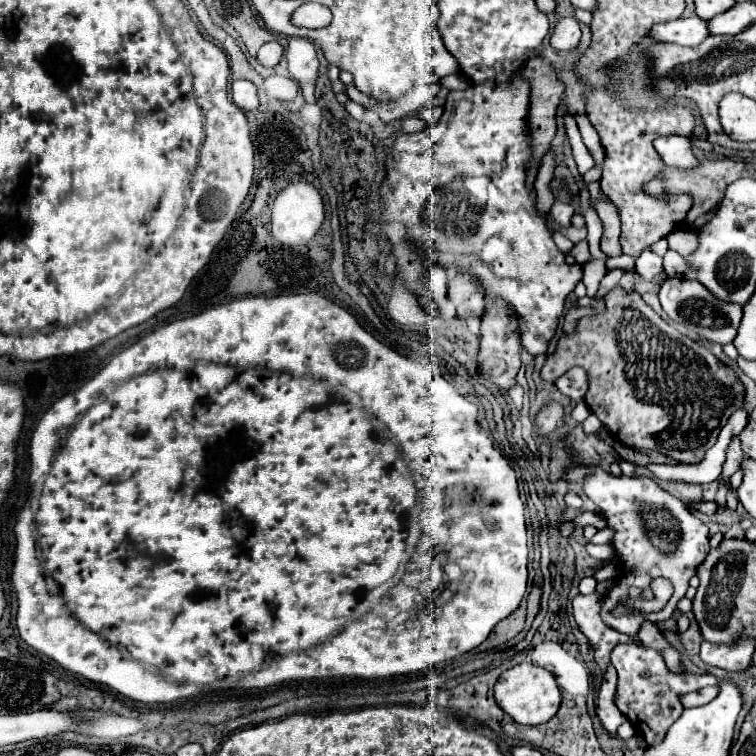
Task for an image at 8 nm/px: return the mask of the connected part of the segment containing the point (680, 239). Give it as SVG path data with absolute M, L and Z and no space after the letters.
M673 231L667 235L669 241L669 249L677 251L681 257L689 257L693 253L693 249L697 249L699 245L699 237L695 233L685 233L685 231Z

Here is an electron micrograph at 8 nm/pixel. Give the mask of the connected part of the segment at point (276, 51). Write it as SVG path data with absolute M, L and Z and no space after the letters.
M277 41L265 43L257 53L257 61L265 67L275 67L281 61L281 57L283 57L283 47Z

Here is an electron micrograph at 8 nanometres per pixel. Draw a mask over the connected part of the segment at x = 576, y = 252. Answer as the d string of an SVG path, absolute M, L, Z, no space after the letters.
M583 239L583 241L579 241L579 243L577 243L577 245L571 249L571 255L577 259L577 263L587 263L587 261L591 259L587 241L585 241L585 239Z

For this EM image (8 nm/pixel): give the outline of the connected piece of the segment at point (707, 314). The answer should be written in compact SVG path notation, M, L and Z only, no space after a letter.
M667 279L661 285L659 291L659 301L665 309L665 313L685 325L689 331L695 331L697 335L701 335L707 341L713 343L731 343L737 335L739 323L741 323L741 315L743 315L743 307L739 303L729 303L729 301L721 301L717 299L709 289L705 289L705 285L693 281L693 279Z

